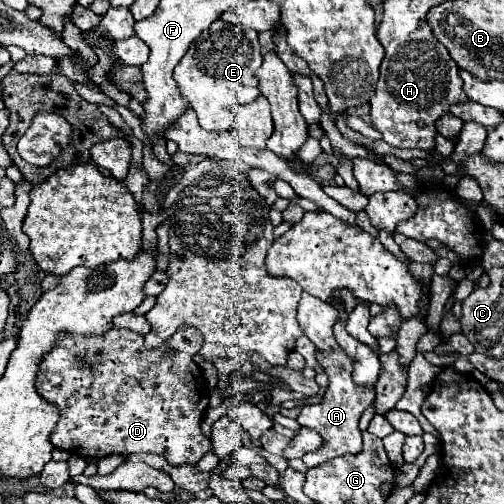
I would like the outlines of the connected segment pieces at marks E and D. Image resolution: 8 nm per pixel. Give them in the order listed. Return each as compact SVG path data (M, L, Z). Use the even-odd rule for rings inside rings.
M224 20L212 22L212 26L206 32L202 32L190 44L188 52L184 54L184 58L174 68L174 80L178 82L178 88L180 88L182 96L196 110L198 122L204 130L230 130L234 126L234 114L230 112L230 108L234 104L248 104L254 98L258 98L260 90L258 90L258 80L256 80L254 72L262 64L262 52L260 50L262 48L258 44L258 32L254 32L250 28L244 28L244 26L228 24Z
M110 328L110 332L102 334L102 336L80 336L80 334L58 334L58 342L54 344L54 348L50 350L50 354L44 354L42 362L40 362L40 370L38 370L38 376L36 376L36 390L38 394L54 404L58 410L60 410L60 420L56 424L56 428L52 430L50 434L50 442L60 448L60 450L66 450L74 456L80 456L80 458L104 458L104 456L110 456L110 454L122 454L122 456L128 456L128 454L140 454L140 452L154 452L154 454L160 454L164 456L170 464L178 466L178 464L196 464L212 446L210 446L210 438L204 436L200 424L202 424L202 418L204 418L204 412L208 408L208 398L210 398L210 386L208 386L208 380L204 378L204 372L202 368L192 360L194 354L200 350L202 346L202 334L198 334L198 330L194 328L182 328L178 332L174 332L164 346L158 346L158 350L148 350L144 346L144 336L142 334L134 334L132 330L118 330L118 328ZM86 418L110 418L106 420L106 430L104 432L92 432L90 438L86 436Z

